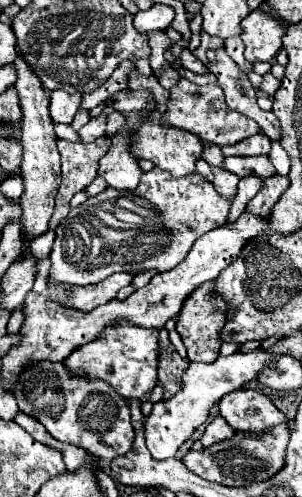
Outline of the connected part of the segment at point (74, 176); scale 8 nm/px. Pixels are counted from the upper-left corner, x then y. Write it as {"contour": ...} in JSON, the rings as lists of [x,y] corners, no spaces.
{"contour":[[[107,135],[95,139],[93,143],[73,143],[57,139],[61,153],[61,185],[55,197],[55,213],[49,221],[49,229],[55,229],[69,213],[69,201],[75,193],[83,191],[97,175],[97,163],[109,149],[111,139]]]}

